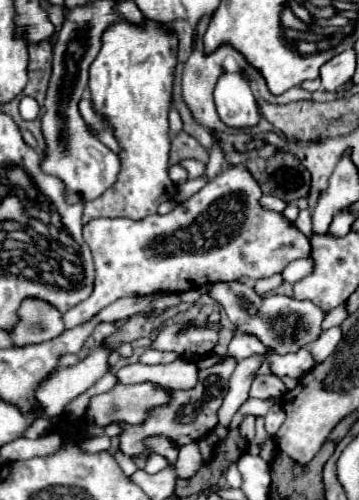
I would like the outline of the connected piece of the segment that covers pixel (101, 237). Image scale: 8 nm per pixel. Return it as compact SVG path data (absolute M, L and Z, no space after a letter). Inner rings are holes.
M233 166L233 168L223 170L217 178L213 178L213 182L205 184L197 194L193 194L189 200L177 204L177 206L175 206L169 214L165 214L165 216L151 214L151 216L147 216L147 218L143 218L143 220L137 220L137 222L135 222L135 220L129 220L129 218L97 218L97 220L93 220L93 222L87 222L87 224L83 226L83 238L85 238L85 242L89 244L91 254L93 254L93 260L95 260L95 288L93 288L93 294L91 294L87 300L79 302L77 306L73 306L71 310L65 312L65 326L79 326L79 324L83 324L87 318L93 318L101 308L105 308L107 304L111 304L111 302L115 302L117 298L123 298L123 296L151 294L151 292L159 292L159 290L163 290L163 292L185 292L185 290L193 290L193 288L199 288L199 286L203 286L203 284L209 284L209 282L229 282L229 280L237 280L237 278L241 278L241 276L249 276L249 278L255 278L255 280L271 278L273 274L281 274L283 268L285 268L289 262L293 262L293 260L297 260L297 258L309 258L309 256L311 256L309 238L307 238L291 220L287 220L281 212L263 208L263 206L259 204L261 196L263 196L263 192L261 192L257 180L253 178L253 174L251 174L247 168L243 168L243 166Z

